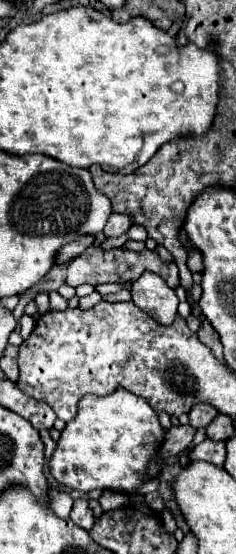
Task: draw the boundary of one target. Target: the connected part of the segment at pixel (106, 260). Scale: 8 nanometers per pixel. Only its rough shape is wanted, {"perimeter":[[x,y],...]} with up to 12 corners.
{"perimeter":[[92,245],[68,265],[66,283],[136,281],[144,271],[180,285],[176,263],[154,251]]}

